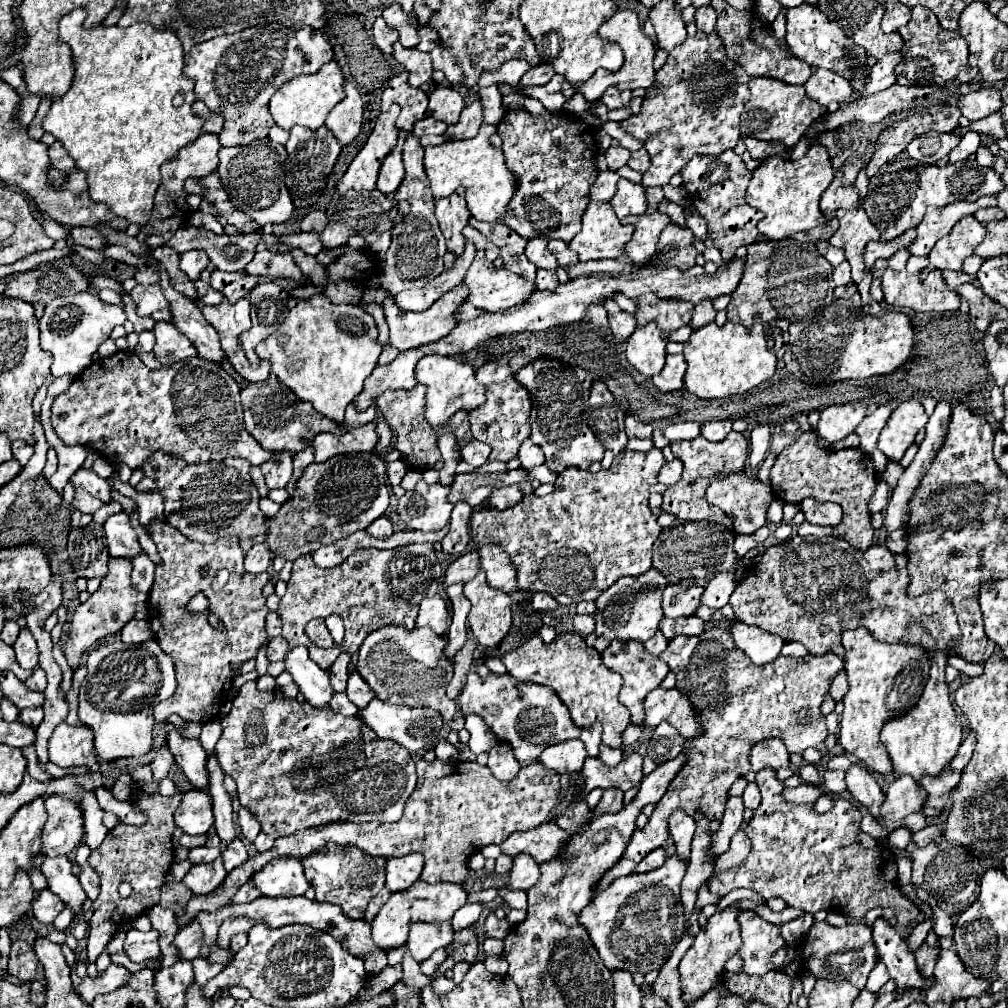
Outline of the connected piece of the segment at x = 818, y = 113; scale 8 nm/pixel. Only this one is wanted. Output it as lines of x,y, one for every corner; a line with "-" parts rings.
751,78
749,80
751,96
745,102
745,108
741,112
741,136
753,136
757,140
779,140
787,148
795,146
799,138
805,134
805,130
823,118
827,114
827,106
817,104
815,100
809,100
805,96
803,86
791,86
783,84
775,78

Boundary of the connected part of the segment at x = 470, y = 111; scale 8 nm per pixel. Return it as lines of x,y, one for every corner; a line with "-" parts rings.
473,102
469,106
465,106
465,110
461,112
461,120
455,126
447,128
447,134
453,136
455,140
465,140
465,138
473,138
477,136
477,130
481,126
481,104

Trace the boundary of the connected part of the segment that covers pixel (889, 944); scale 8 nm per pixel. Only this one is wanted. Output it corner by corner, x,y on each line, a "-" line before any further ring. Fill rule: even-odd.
883,918
873,924
873,940
881,962
887,966
891,980
895,980
895,994
905,994
911,988
927,990
933,986
933,976
925,978
915,962
915,954
899,932

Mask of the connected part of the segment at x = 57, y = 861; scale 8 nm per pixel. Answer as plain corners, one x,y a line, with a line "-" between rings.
67,856
45,858
41,864
41,872
47,876
49,890
55,892
73,910
73,920
75,920
83,912
87,894
81,888
79,878
71,870
71,860

